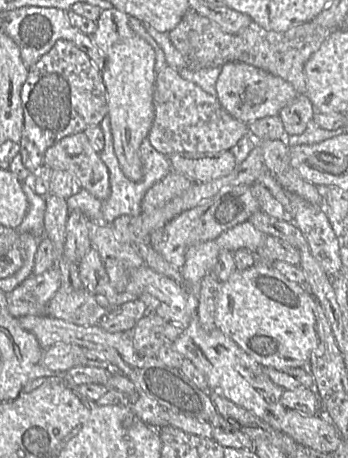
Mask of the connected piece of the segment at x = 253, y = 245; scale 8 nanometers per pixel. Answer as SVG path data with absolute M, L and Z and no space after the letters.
M247 220L224 231L214 241L219 246L219 249L227 249L233 253L240 248L256 252L265 236Z

